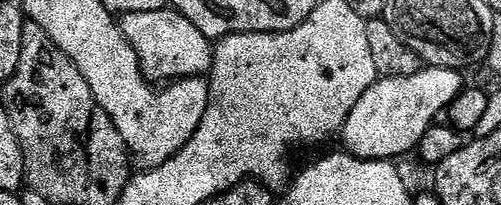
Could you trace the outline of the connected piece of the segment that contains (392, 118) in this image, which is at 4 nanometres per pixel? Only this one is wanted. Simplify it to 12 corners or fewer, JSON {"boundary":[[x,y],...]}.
{"boundary":[[427,65],[376,79],[341,132],[358,159],[398,160],[465,90]]}

